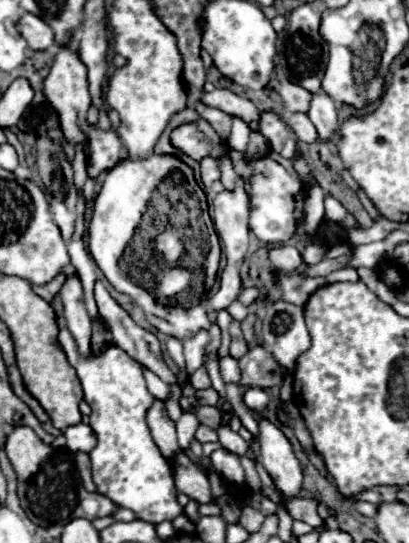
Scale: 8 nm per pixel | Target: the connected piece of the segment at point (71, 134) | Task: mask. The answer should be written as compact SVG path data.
M62 47L56 55L56 61L50 69L50 75L44 81L44 97L58 117L58 125L60 125L64 139L68 143L74 143L76 147L84 149L86 159L88 159L88 177L98 179L98 175L102 171L106 171L118 163L118 155L120 155L120 147L122 147L118 135L112 129L102 131L98 125L88 125L88 121L86 121L86 113L88 113L90 103L92 103L90 93L88 93L86 65L68 47Z

